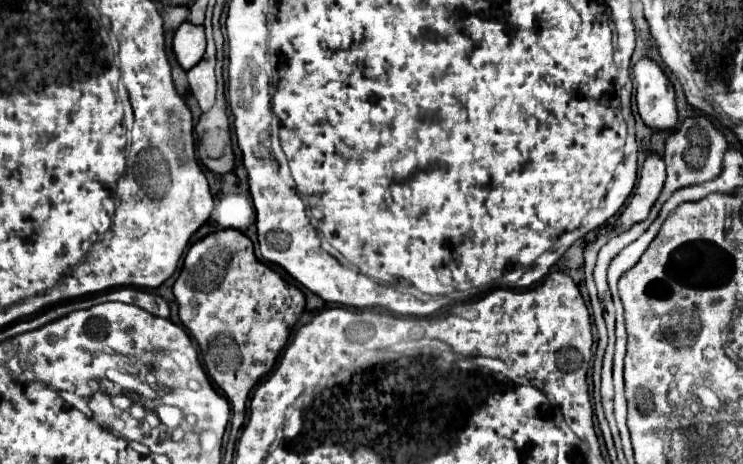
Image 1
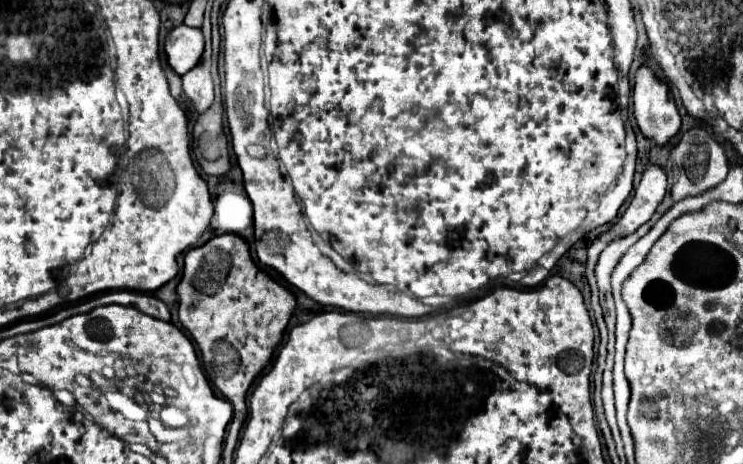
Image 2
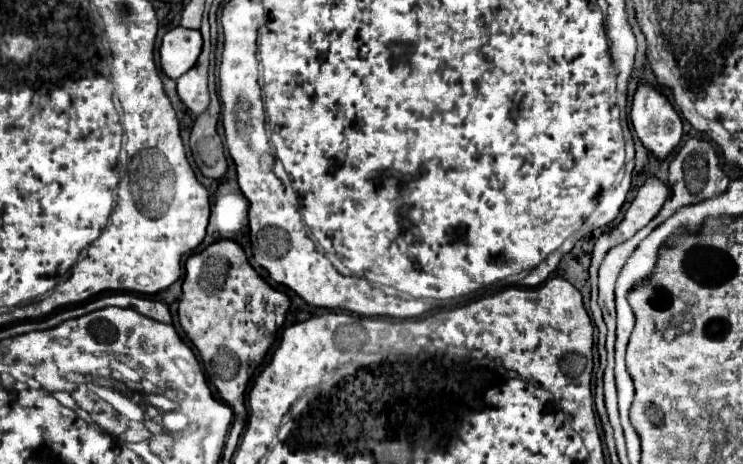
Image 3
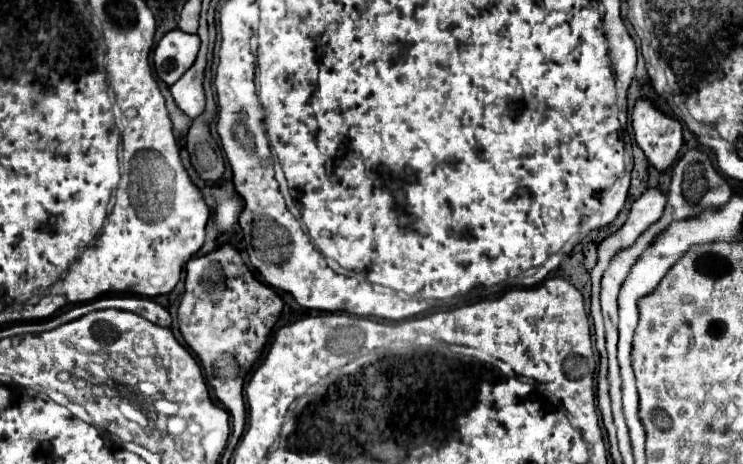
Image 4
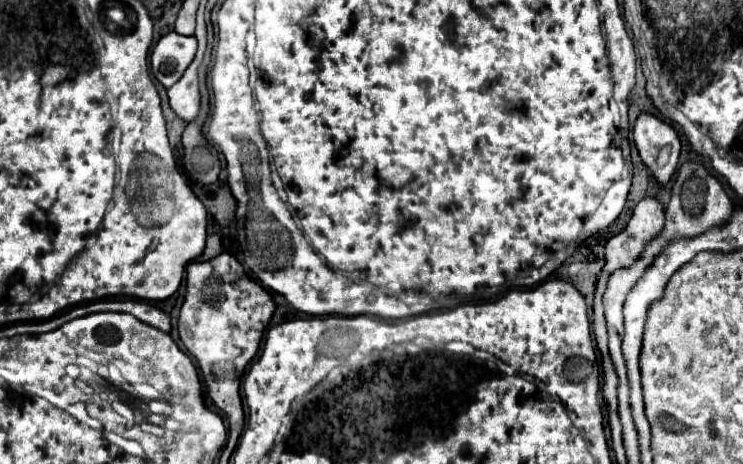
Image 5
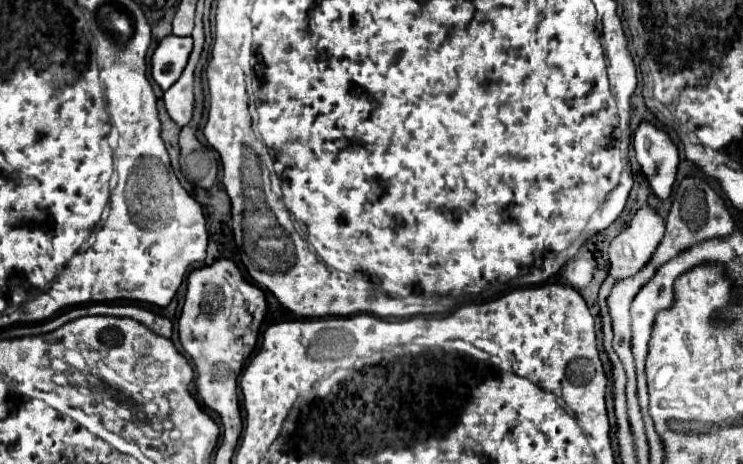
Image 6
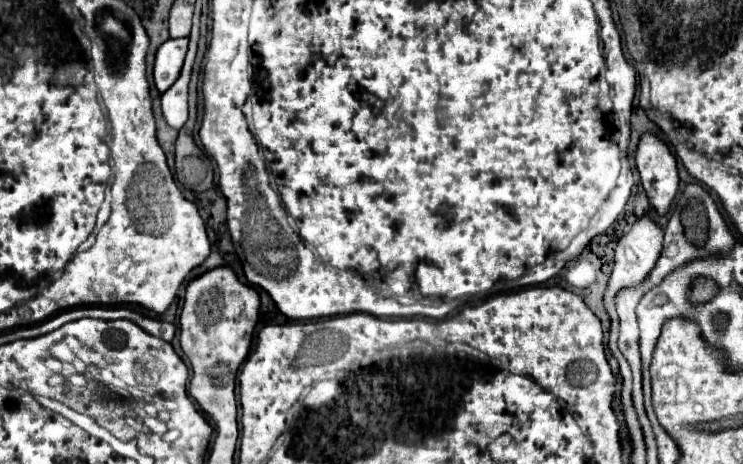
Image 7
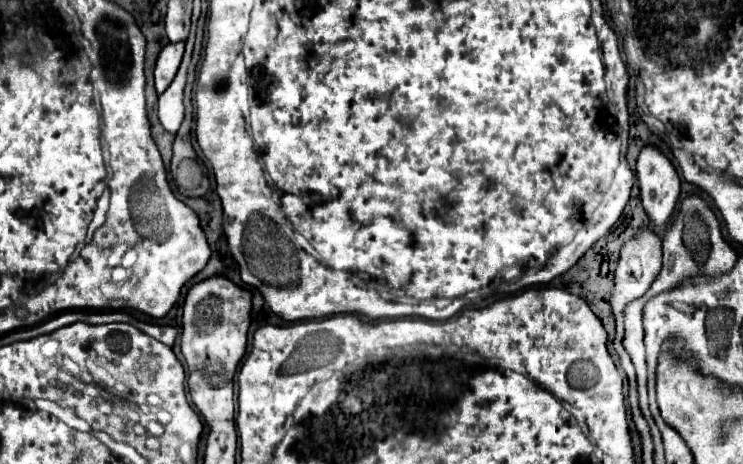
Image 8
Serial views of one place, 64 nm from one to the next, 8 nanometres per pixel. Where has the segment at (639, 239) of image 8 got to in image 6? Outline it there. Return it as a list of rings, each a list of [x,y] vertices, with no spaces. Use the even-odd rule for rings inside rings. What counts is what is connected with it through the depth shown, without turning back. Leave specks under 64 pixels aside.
[[[644,206],[644,208],[640,208],[640,210],[636,212],[636,216],[632,218],[630,226],[628,226],[624,232],[620,232],[620,234],[612,240],[612,244],[610,244],[610,264],[612,264],[612,266],[610,266],[608,278],[604,280],[604,284],[602,284],[602,288],[600,288],[600,296],[598,296],[600,314],[602,314],[602,320],[604,320],[604,348],[606,348],[606,352],[614,352],[614,350],[612,350],[612,336],[614,336],[614,334],[612,334],[612,320],[610,320],[610,312],[608,312],[608,302],[606,302],[606,298],[608,298],[610,290],[612,290],[612,286],[616,284],[616,280],[620,280],[620,278],[624,278],[624,276],[634,276],[638,270],[644,268],[644,264],[648,264],[648,260],[652,258],[654,250],[658,248],[662,236],[664,236],[664,220],[662,220],[652,208]]]

